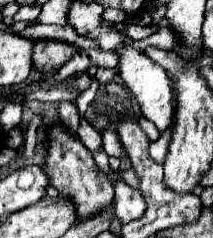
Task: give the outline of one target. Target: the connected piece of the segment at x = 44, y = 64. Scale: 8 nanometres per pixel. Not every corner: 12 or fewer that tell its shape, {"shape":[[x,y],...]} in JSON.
{"shape":[[61,40],[33,42],[33,68],[55,74],[77,52]]}

